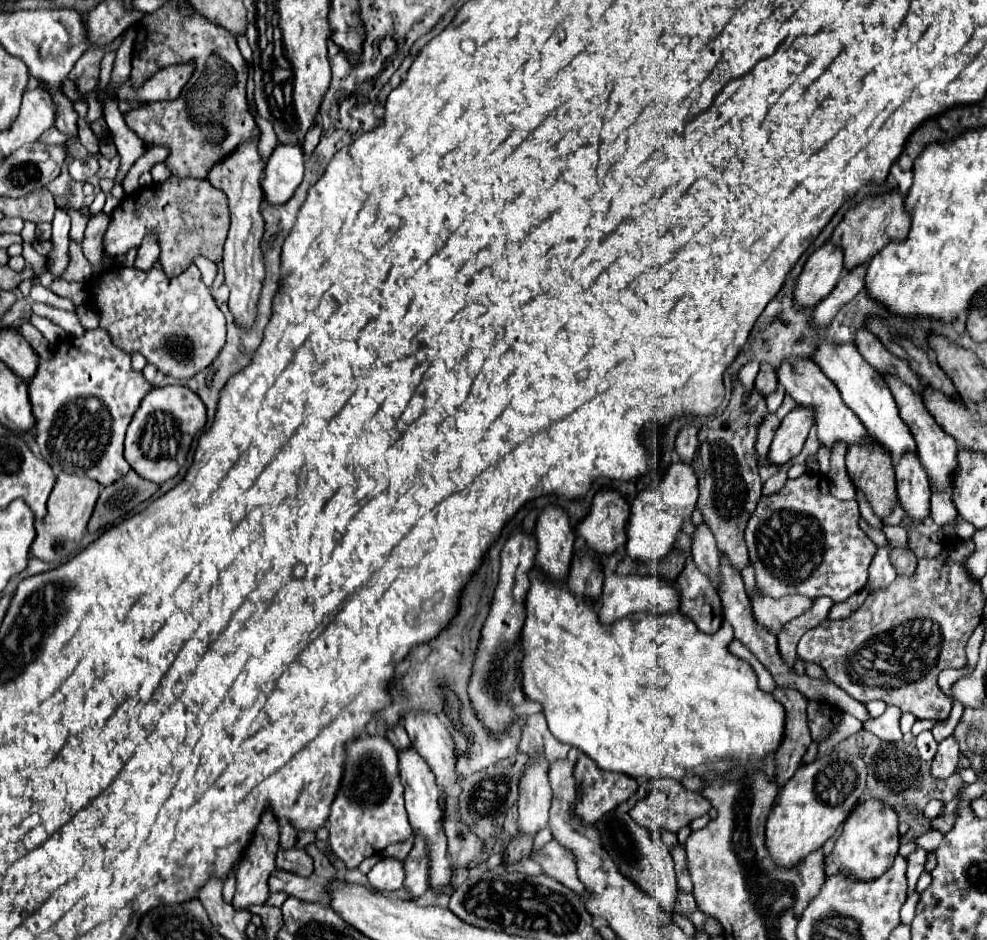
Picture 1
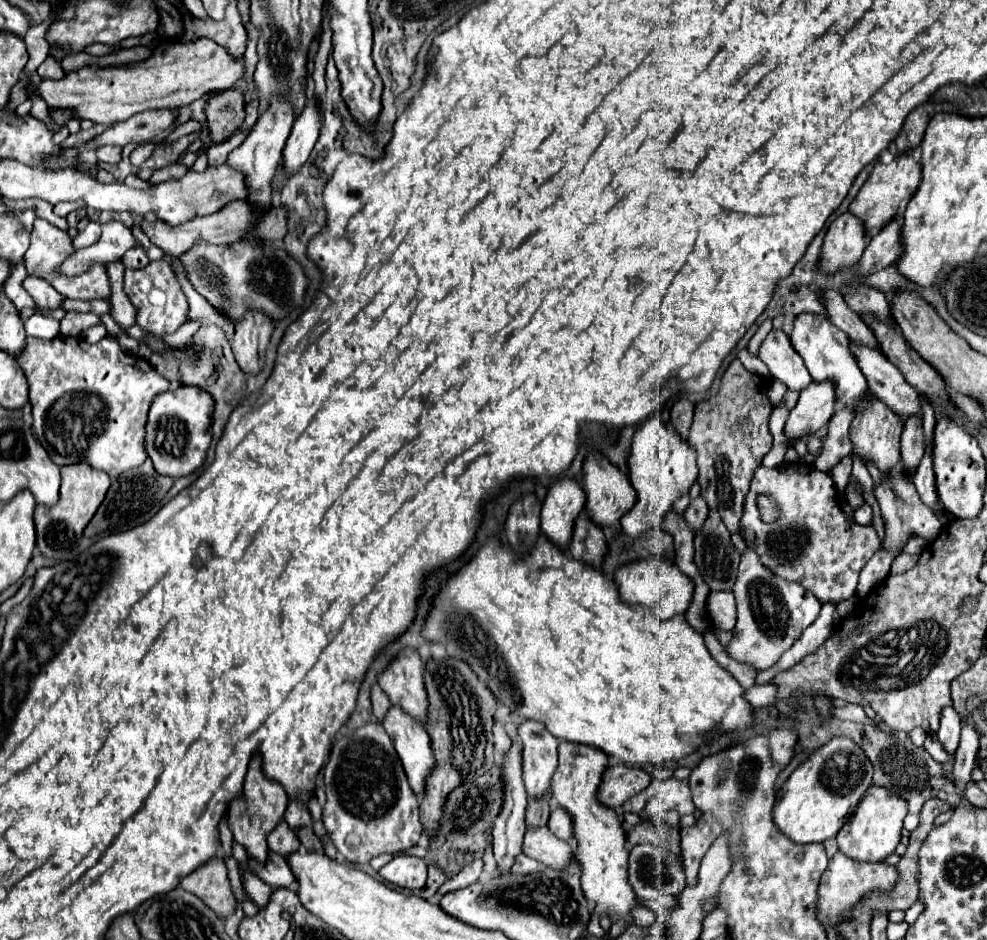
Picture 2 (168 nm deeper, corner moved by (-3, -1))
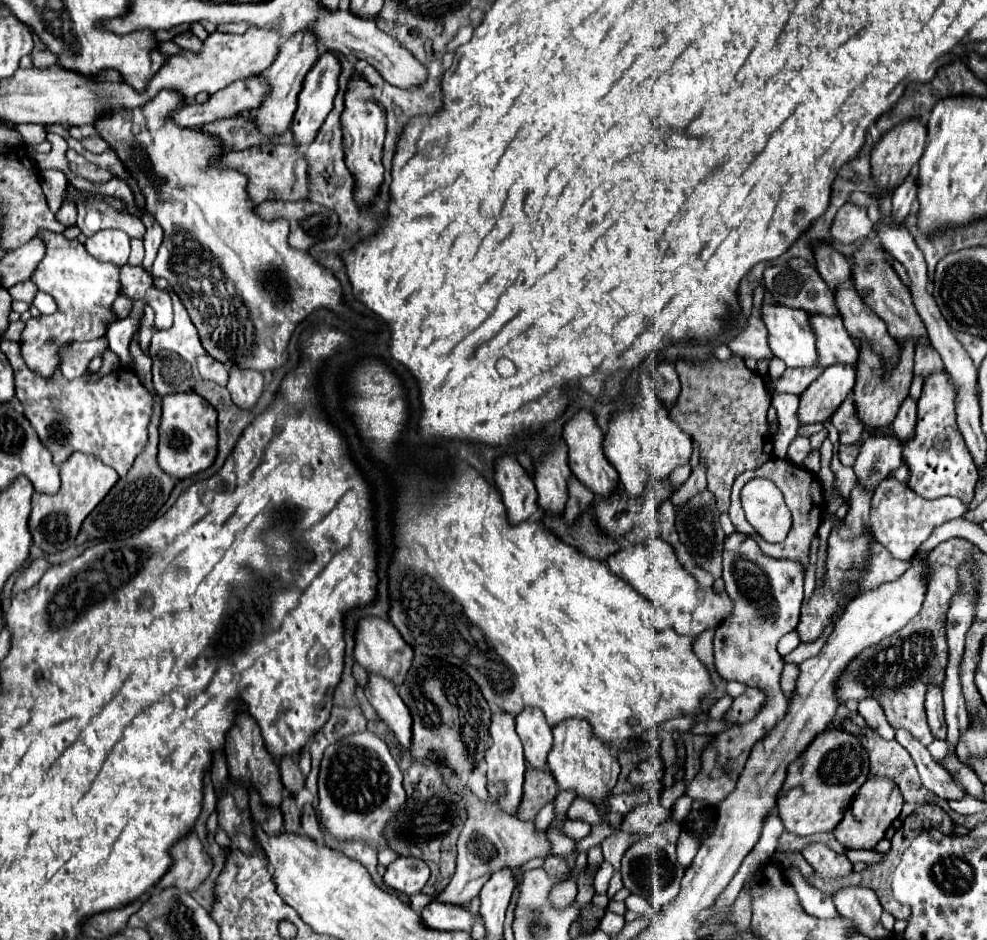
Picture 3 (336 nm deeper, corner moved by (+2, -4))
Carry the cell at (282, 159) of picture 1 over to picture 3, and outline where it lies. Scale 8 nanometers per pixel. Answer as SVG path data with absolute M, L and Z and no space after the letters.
M330 49L320 53L316 65L308 71L308 75L304 79L304 87L298 95L298 109L296 109L296 115L294 115L294 121L292 121L292 131L294 131L294 137L296 137L296 145L300 149L306 149L312 143L312 139L316 137L326 115L332 111L332 103L334 103L334 97L338 93L340 71L342 71L342 63L334 55L334 51L330 51Z

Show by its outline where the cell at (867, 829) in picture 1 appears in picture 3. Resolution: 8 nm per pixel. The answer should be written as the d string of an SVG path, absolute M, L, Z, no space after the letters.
M872 775L866 779L866 783L860 787L860 791L854 795L852 805L844 813L844 819L838 823L834 837L846 847L846 849L872 849L880 839L884 839L886 829L892 825L892 821L902 811L902 793L894 779Z

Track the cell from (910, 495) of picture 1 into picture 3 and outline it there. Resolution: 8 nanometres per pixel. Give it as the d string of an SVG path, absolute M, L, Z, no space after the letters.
M908 395L898 409L898 415L892 423L892 431L904 443L914 435L914 427L916 427L916 401Z

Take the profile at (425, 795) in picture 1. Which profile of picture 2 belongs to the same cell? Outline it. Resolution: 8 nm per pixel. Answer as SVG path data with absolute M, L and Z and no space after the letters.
M391 706L383 728L393 740L401 762L405 764L405 774L411 790L417 796L423 796L427 790L427 778L437 766L429 734L425 732L425 728L421 728L421 724L417 724L417 720L405 716L401 708L395 706Z

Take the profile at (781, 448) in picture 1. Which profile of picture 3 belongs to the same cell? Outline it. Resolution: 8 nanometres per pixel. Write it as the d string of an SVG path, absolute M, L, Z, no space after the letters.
M832 365L800 395L798 419L802 425L824 423L852 393L856 369L848 365Z

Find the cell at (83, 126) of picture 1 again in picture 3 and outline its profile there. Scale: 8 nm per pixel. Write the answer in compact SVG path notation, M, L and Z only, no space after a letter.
M3 121L1 124L7 126L10 129L18 131L26 145L36 145L43 141L46 138L46 125L42 124L17 124L15 125L12 122Z

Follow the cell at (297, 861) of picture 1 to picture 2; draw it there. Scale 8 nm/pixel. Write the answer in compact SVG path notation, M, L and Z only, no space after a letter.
M285 822L279 824L279 828L273 830L273 834L267 838L269 848L277 854L281 854L283 858L289 858L293 852L299 850L301 842L297 838L297 834L293 830L289 830L289 826Z

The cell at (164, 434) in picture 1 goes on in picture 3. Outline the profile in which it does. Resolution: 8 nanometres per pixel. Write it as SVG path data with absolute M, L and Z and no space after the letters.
M176 393L162 399L162 425L160 425L160 467L176 477L186 479L206 471L218 455L216 409L198 393Z

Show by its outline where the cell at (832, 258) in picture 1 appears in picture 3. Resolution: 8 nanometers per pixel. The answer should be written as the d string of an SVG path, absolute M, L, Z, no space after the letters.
M846 201L832 223L832 237L840 239L842 243L854 243L858 239L866 239L872 231L874 223L870 221L866 207L858 207L850 201Z

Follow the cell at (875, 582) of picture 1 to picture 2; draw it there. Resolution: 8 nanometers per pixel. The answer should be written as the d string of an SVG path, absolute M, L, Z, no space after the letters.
M897 476L897 478L891 478L889 484L881 484L875 488L875 496L877 496L877 502L881 506L881 512L883 512L883 518L885 518L885 538L883 538L883 546L887 552L897 552L901 554L907 540L911 536L919 536L923 538L925 542L931 542L943 528L941 520L933 514L931 508L927 508L921 500L919 500L919 494L913 486L913 482L907 478L907 476Z

